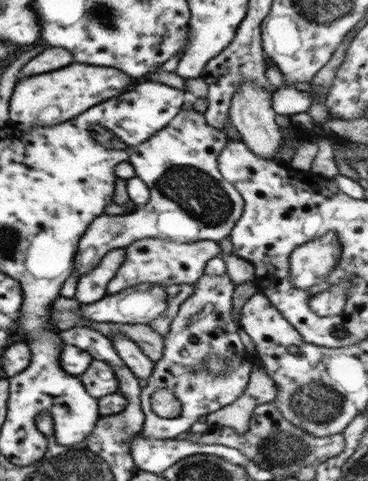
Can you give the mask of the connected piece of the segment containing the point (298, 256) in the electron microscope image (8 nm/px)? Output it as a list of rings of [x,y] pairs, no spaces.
[[[326,231],[322,236],[301,244],[289,258],[289,281],[298,290],[324,282],[336,268],[342,254],[339,236]]]

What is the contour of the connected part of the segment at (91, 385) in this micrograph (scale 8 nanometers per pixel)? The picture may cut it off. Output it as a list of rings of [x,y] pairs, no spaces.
[[[93,359],[90,367],[80,375],[79,380],[84,383],[86,392],[93,398],[100,399],[119,392],[119,382],[112,366],[97,359]]]

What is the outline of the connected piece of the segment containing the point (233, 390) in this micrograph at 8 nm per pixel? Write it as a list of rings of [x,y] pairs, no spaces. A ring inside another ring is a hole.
[[[227,273],[222,276],[203,274],[194,286],[194,294],[181,304],[169,324],[169,330],[163,336],[163,356],[155,363],[152,375],[147,379],[147,386],[141,390],[140,406],[145,415],[141,436],[144,438],[176,439],[178,436],[190,435],[190,427],[198,418],[232,405],[242,396],[252,374],[252,356],[240,339],[240,328],[232,315],[232,296],[235,289],[232,279]],[[214,355],[228,361],[226,374],[214,376],[208,372],[206,361]],[[160,388],[170,390],[180,401],[180,418],[160,418],[151,411],[150,397]]]

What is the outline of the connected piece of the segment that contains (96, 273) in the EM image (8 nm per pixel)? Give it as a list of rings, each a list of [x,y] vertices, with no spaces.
[[[123,249],[107,252],[99,263],[84,273],[77,282],[75,299],[81,304],[92,304],[107,295],[107,284],[114,278],[115,272],[125,259]]]

